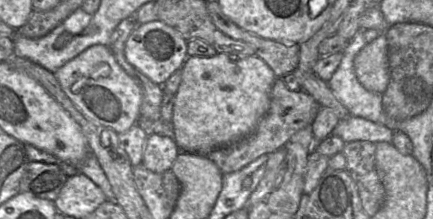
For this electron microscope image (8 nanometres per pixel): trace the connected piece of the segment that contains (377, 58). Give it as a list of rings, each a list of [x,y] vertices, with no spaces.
[[[384,33],[367,43],[354,58],[354,70],[361,85],[371,92],[383,93],[390,80],[387,39]]]

